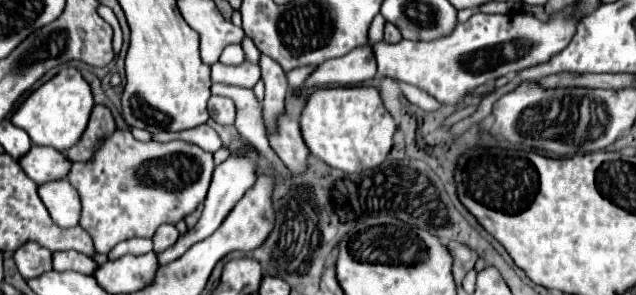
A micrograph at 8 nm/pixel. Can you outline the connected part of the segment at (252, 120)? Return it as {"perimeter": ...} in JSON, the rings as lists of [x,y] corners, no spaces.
{"perimeter":[[[212,84],[212,94],[230,98],[238,110],[236,122],[234,122],[238,134],[250,140],[262,154],[266,154],[274,162],[274,166],[284,166],[284,162],[276,156],[276,152],[268,144],[264,124],[262,124],[260,102],[256,100],[254,92],[248,88],[236,88],[230,84]]]}

